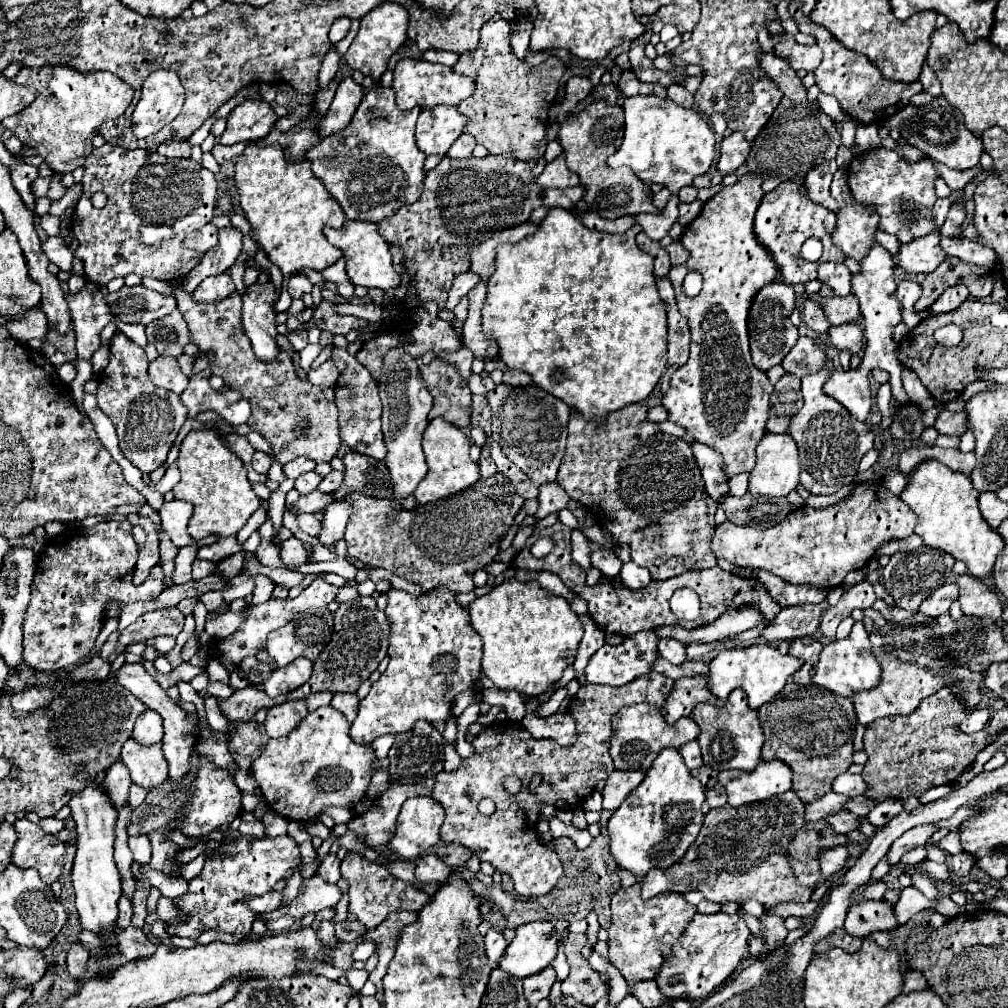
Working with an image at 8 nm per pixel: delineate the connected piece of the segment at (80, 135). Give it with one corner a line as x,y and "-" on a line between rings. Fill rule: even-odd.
23,66
17,74
17,84
29,86
37,98
23,112
5,118
1,124
35,148
37,154
59,174
73,172
85,164
85,158
93,151
93,136
105,120
121,116
133,98
133,88
111,72
79,72
71,66

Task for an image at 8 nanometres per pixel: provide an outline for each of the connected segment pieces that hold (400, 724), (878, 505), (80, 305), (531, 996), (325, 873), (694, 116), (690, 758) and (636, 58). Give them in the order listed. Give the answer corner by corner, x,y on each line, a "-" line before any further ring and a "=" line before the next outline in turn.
441,584
441,586
429,590
429,592
421,594
421,596
413,596
413,594
405,592
405,590
395,590
395,588
387,590
385,596
387,596
385,616
387,616
387,620
389,620
389,624
391,624
391,630
389,630
389,652
387,652
387,656
389,656
389,666
387,666
387,670
381,674
381,678
379,678
377,682
373,682
369,694
361,700
361,704
359,704
359,714
357,714
355,722
351,724
351,738
353,738
355,742
359,742
359,744
371,744
377,736
383,736
383,734
389,734
389,732
393,732
393,734
409,732
409,730
415,726
417,720
427,720
427,722
431,722
431,724
449,720
449,718
451,718
455,698
457,698
461,692
465,692
465,690
473,690
473,688
477,686
479,674
481,674
481,654
483,654
483,652
481,652
481,636
479,636
479,634
473,630
473,626
469,624
469,612
467,612
465,606
461,606
461,604
457,602
457,592
453,592
453,590
449,590
447,586
=
877,480
877,482
859,484
855,488
855,492
851,492
847,498
843,498
841,502
837,502
829,508
817,510
811,506
801,506
795,512
791,512
781,524
767,528
767,530
737,526
737,524
731,524
729,520
725,520
723,524
719,524
715,528
715,534
711,540
711,550
717,558
723,558
739,568
751,568
751,570
763,568
795,586
809,584
809,586
817,586
817,588
835,588
843,582
843,578
851,570
861,570
875,556
877,548
883,542
907,538
913,534
915,526
917,526
915,512
911,512
911,508
907,508
907,504
883,484
883,480
=
95,284
83,286
79,294
69,294
67,304
75,322
77,356
81,360
91,360
93,352
101,346
101,330
117,318
109,314
109,306
105,304
103,294
=
549,966
547,970
541,970
539,974
525,978
525,1000
529,1002
529,1006
535,1006
539,1000
549,996
549,990
555,982
555,970
=
327,854
319,866
319,876
331,884
337,884
339,878
341,878
341,872
339,872
339,864
341,860
333,854
=
655,94
629,96
623,100
625,112
625,136
615,156
607,158
609,168
629,166
643,182
659,182
671,188
673,198
660,214
637,214
633,218
651,240
661,240
677,222
677,192
689,186
695,176
705,174
715,158
715,132
711,124
695,108
683,108
671,98
659,98
=
691,740
691,742
683,744
683,746
679,748
679,752
681,752
681,756
683,756
683,760
685,760
687,768
701,768
701,766
703,766
701,750
699,750
697,740
=
633,40
631,44
631,50
629,50
629,58
631,58
631,68
635,72
635,76
641,80
641,82
657,82
661,86
667,86
667,84
673,84
673,82
679,82
679,78
685,74
685,72
675,72
675,70
669,70
669,72
661,72
653,66
653,62
645,56
645,46
647,46
649,40

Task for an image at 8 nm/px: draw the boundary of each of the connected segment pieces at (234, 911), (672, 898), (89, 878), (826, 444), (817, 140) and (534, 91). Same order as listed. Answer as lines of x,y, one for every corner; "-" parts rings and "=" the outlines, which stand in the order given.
289,836
279,838
239,838
235,842
227,842
219,854
225,854
225,858
219,860
205,860
203,872
189,882
189,890
175,900
179,908
179,918
189,914
189,920
185,924
169,924
167,932
173,936
187,936
197,938
199,926
209,926
219,932
229,934
247,934
251,930
251,924
255,920
255,912
249,910
243,904
243,896
259,896
285,878
287,870
293,870
299,860
299,848
295,848
295,842
289,840
=
641,882
629,888
619,888
611,896
611,928
609,928
609,962
619,968
627,986
643,980
655,980
659,968
673,958
673,944
679,942
687,924
697,914
697,908
683,894
663,892
649,900
641,898
=
99,782
87,784
71,798
71,816
77,824
77,854
73,862
73,888
75,888
75,908
79,912
81,930
93,930
99,940
103,938
105,928
113,928
117,920
117,900
121,896
121,878
113,860
113,842
115,842
115,822
117,812
111,806
109,798
99,788
=
831,358
825,360
825,366
809,372
801,378
803,408
791,418
789,434
797,442
799,460
801,460
801,486
811,494
833,494
845,484
851,484
857,474
857,466
865,452
875,448
875,434
869,424
855,420
835,398
823,392
823,384
835,372
=
763,52
761,64
765,68
765,74
783,92
783,98
771,114
767,126
751,142
751,152
745,160
745,168
749,174
759,174
763,180
777,178
781,182
789,182
795,178
803,178
815,166
835,160
837,150
841,146
841,134
827,114
823,114
821,110
813,110
813,104
807,100
807,90
801,84
801,78
783,58
=
496,14
483,24
479,46
473,52
463,52
453,70
475,80
475,94
459,104
459,112
467,114
469,118
465,132
471,134
477,144
483,144
493,156
511,154
515,160
527,162
541,158
545,152
547,116
555,102
565,66
555,56
534,68
527,62
523,62
523,68
519,68
519,62
521,60
511,48
510,22

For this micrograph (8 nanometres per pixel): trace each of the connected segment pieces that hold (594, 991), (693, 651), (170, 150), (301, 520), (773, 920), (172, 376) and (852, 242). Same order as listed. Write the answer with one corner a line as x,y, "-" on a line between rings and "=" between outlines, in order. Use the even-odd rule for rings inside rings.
585,933
569,934
564,944
564,953
571,972
561,982
561,990
565,996
571,996
585,1006
595,1006
607,994
607,984
601,982
601,976
589,966
589,962
581,954
586,943
-
573,948
577,948
577,952
=
715,642
713,644
689,644
687,646
687,658
689,660
699,660
705,652
709,652
713,648
715,648
=
169,140
169,142
163,142
159,148
157,148
159,154
167,156
167,158
191,158
191,144
185,140
185,142
177,142
177,140
=
297,512
295,516
297,516
297,524
299,524
299,528
301,528
305,534
309,534
309,536
317,536
317,534
319,534
319,530
321,530
321,522
319,522
313,514
=
767,916
763,922
761,922
761,928
765,932
765,942
767,942
767,952
775,950
779,944
783,944
785,936
787,936
787,930
783,926
783,918
779,916
=
157,356
153,362
149,362
149,378
155,386
167,388
175,394
183,392
183,388
187,386
187,376
171,356
=
843,168
835,172
835,178
831,182
831,196
839,202
839,210
835,212
837,224
831,240
845,256
859,258
863,252
867,252
867,244
875,240
879,216
867,212
863,204
851,200
847,172

